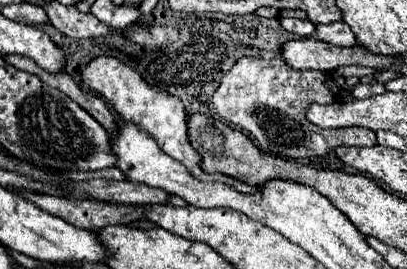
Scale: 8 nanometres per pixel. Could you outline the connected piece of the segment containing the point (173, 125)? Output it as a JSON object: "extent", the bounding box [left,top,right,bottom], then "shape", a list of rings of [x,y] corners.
{"extent":[81,57,257,193],"shape":[[[95,57],[83,71],[81,71],[81,77],[83,77],[83,83],[93,89],[95,93],[99,93],[101,97],[105,97],[105,101],[115,109],[115,113],[123,119],[131,119],[135,123],[139,123],[147,133],[151,133],[151,137],[155,137],[155,141],[159,143],[159,147],[171,155],[175,161],[183,163],[187,167],[187,171],[197,177],[197,179],[203,181],[220,181],[225,183],[240,193],[255,193],[257,187],[247,185],[232,177],[214,173],[203,173],[199,169],[199,153],[191,147],[191,143],[187,141],[187,125],[185,125],[185,109],[183,109],[183,103],[179,101],[179,97],[171,95],[171,93],[165,93],[165,91],[157,91],[153,89],[135,69],[131,69],[129,65],[121,63],[119,59],[115,57]]]}

